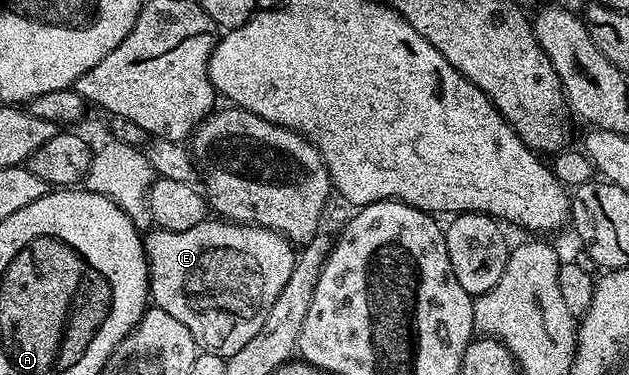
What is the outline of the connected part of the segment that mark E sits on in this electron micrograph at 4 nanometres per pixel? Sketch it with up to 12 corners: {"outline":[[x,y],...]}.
{"outline":[[270,228],[144,237],[149,295],[201,352],[236,354],[295,266]]}

